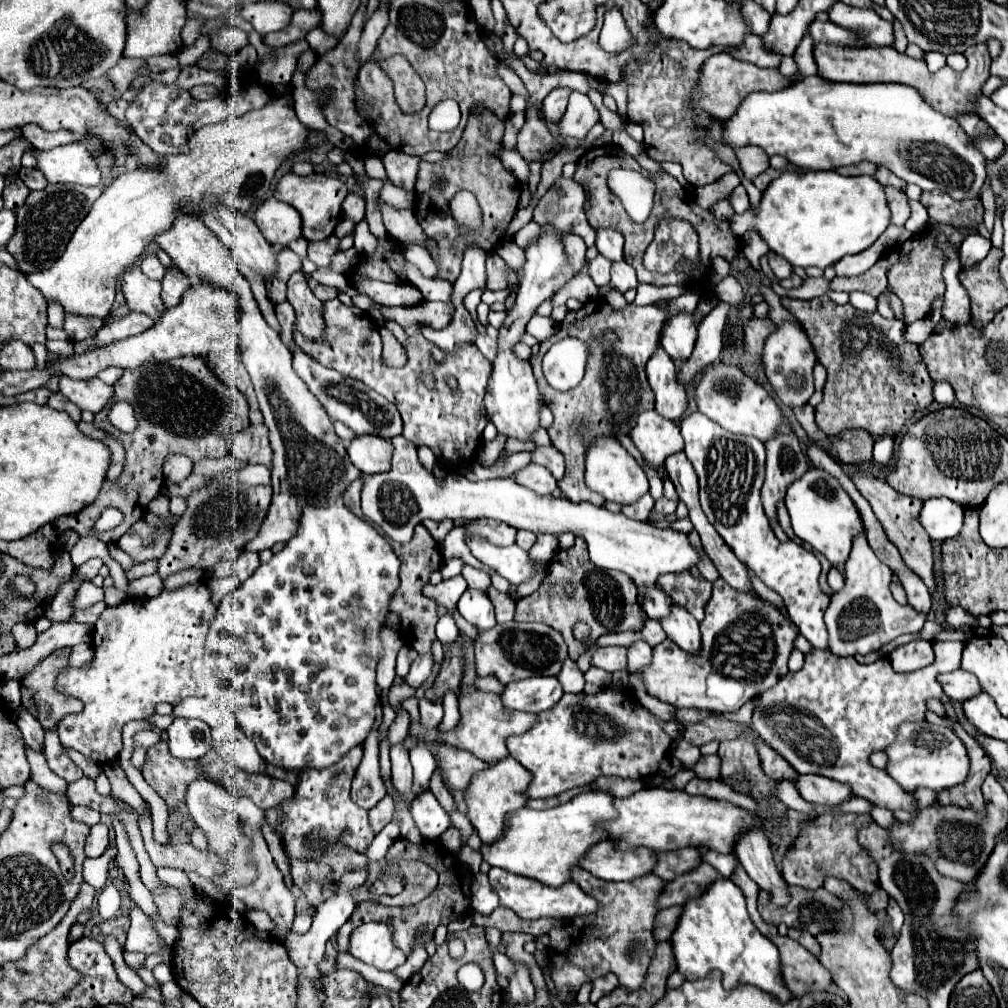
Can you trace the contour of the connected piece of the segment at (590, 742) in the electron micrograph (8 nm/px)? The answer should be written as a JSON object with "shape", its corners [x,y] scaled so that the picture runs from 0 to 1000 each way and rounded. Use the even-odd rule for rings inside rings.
{"shape":[[[603,681],[597,683],[593,688],[560,688],[550,702],[534,708],[534,718],[528,724],[516,730],[508,730],[508,734],[504,736],[504,746],[530,768],[530,774],[522,788],[526,792],[546,792],[565,782],[587,778],[595,770],[639,774],[653,766],[655,754],[663,748],[665,740],[667,732],[659,726],[659,714],[641,704],[633,694],[625,694],[619,685],[611,687]]]}

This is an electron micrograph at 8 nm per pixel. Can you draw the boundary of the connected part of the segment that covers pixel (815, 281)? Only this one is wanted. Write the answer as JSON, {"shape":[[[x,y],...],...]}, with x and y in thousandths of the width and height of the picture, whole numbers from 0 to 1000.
{"shape":[[[798,276],[792,286],[778,288],[773,280],[767,282],[767,288],[774,294],[786,294],[786,296],[808,296],[823,290],[823,278],[819,276]]]}

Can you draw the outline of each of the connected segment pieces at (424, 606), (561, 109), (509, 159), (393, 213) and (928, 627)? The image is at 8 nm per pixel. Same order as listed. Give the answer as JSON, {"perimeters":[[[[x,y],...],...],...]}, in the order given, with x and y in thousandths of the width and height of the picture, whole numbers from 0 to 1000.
{"perimeters":[[[[419,520],[413,522],[413,528],[411,528],[411,534],[407,536],[407,540],[389,538],[389,544],[391,544],[393,552],[397,554],[399,562],[397,562],[397,583],[391,589],[391,593],[387,595],[387,605],[393,607],[399,615],[399,631],[405,635],[403,639],[407,643],[411,643],[415,649],[427,649],[429,637],[433,635],[431,621],[435,617],[435,607],[433,607],[433,597],[423,593],[419,589],[419,583],[425,579],[427,569],[431,565],[437,565],[438,548],[435,548],[435,538],[427,532],[427,528]]],[[[550,87],[538,101],[538,113],[544,121],[554,121],[560,111],[562,111],[562,103],[563,103],[563,95],[565,95],[565,87]]],[[[498,147],[496,155],[498,155],[500,165],[502,165],[516,181],[522,181],[522,179],[524,179],[524,175],[526,175],[524,161],[522,161],[512,149],[500,149],[500,147]]],[[[379,196],[373,198],[375,208],[379,210],[381,224],[385,232],[393,238],[399,238],[401,242],[417,242],[421,240],[421,232],[413,222],[413,214],[407,206],[391,206],[383,202]]],[[[919,615],[917,622],[912,626],[912,634],[924,636],[930,628],[936,625],[938,625],[938,623],[934,620],[928,618],[927,616]]]]}

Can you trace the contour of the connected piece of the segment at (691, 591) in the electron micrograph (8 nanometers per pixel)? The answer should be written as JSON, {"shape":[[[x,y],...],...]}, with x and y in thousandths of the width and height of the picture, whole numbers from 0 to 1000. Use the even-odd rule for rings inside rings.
{"shape":[[[685,567],[675,569],[657,569],[653,579],[665,589],[667,597],[679,601],[692,617],[696,617],[698,601],[704,595],[706,579],[702,575],[690,575]]]}

